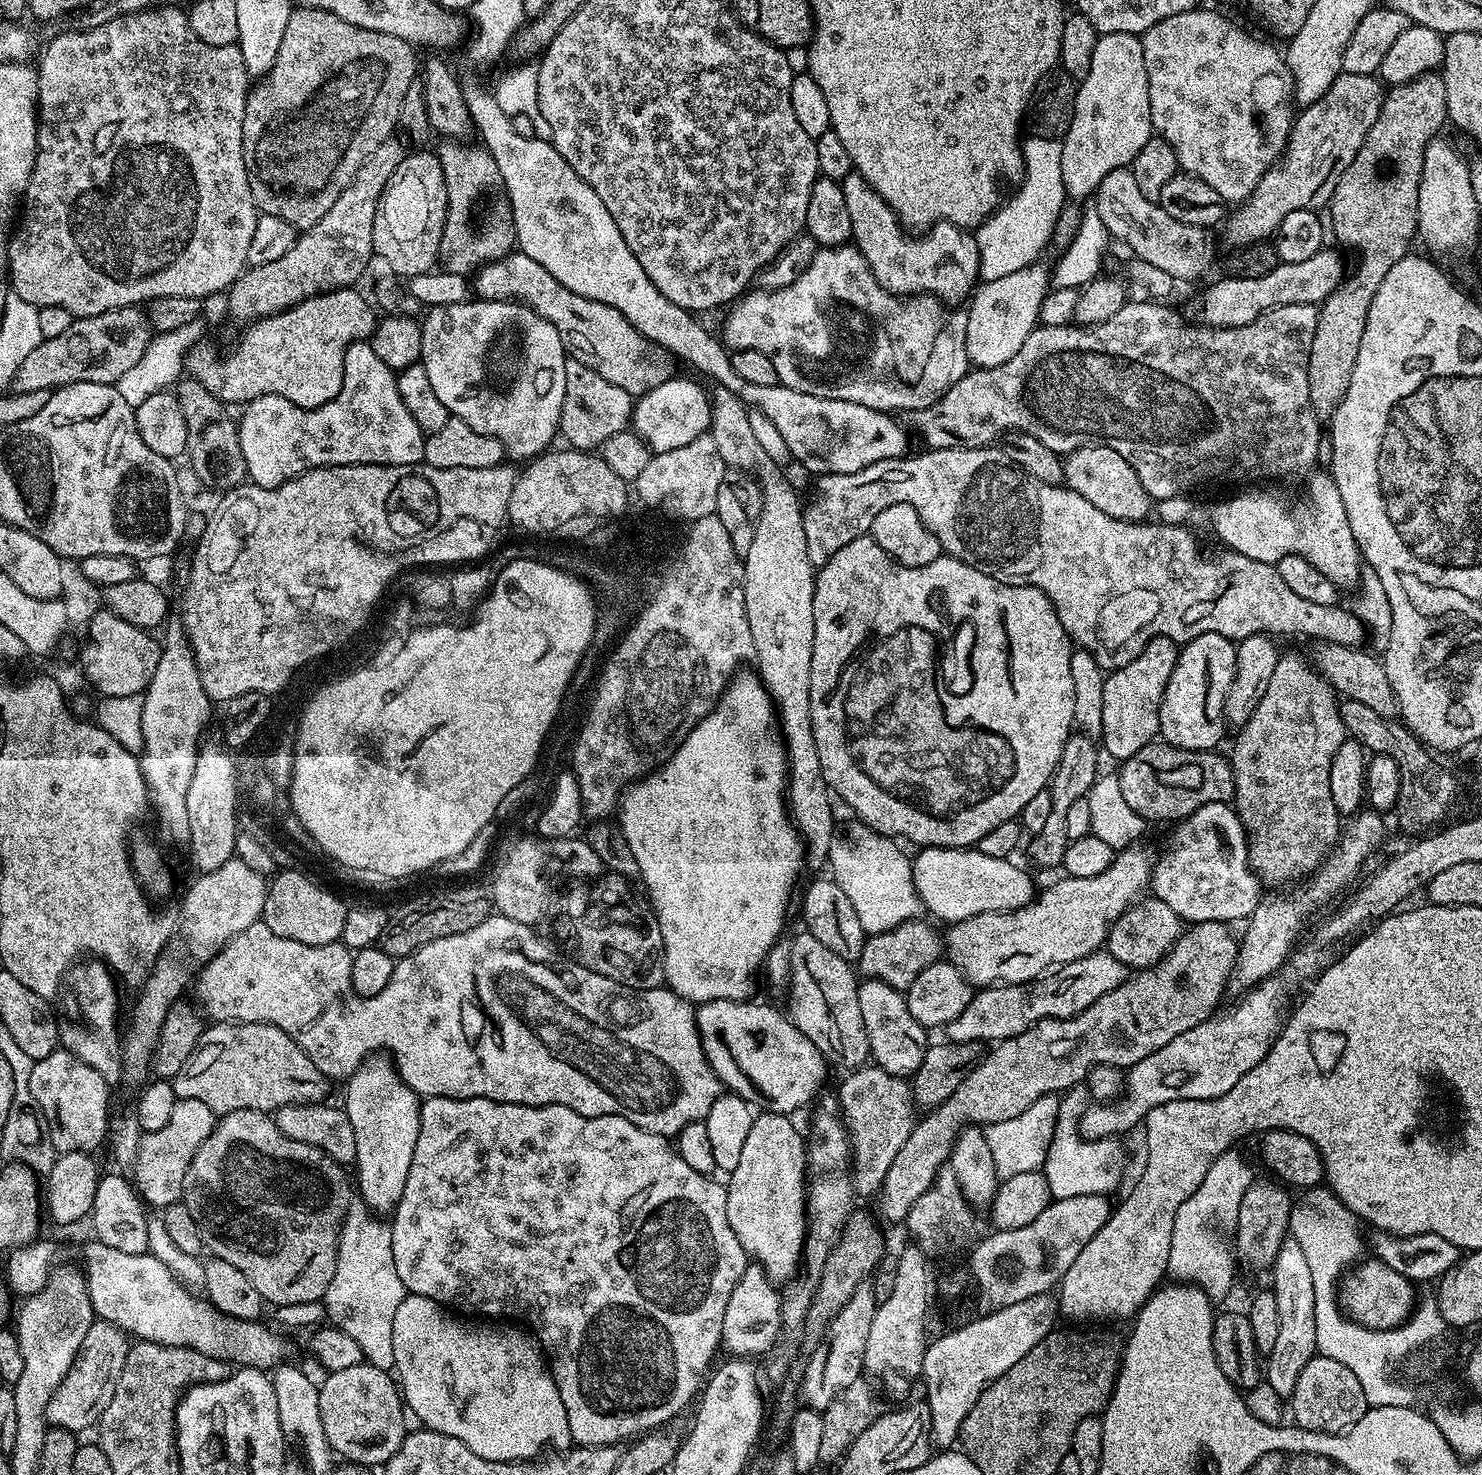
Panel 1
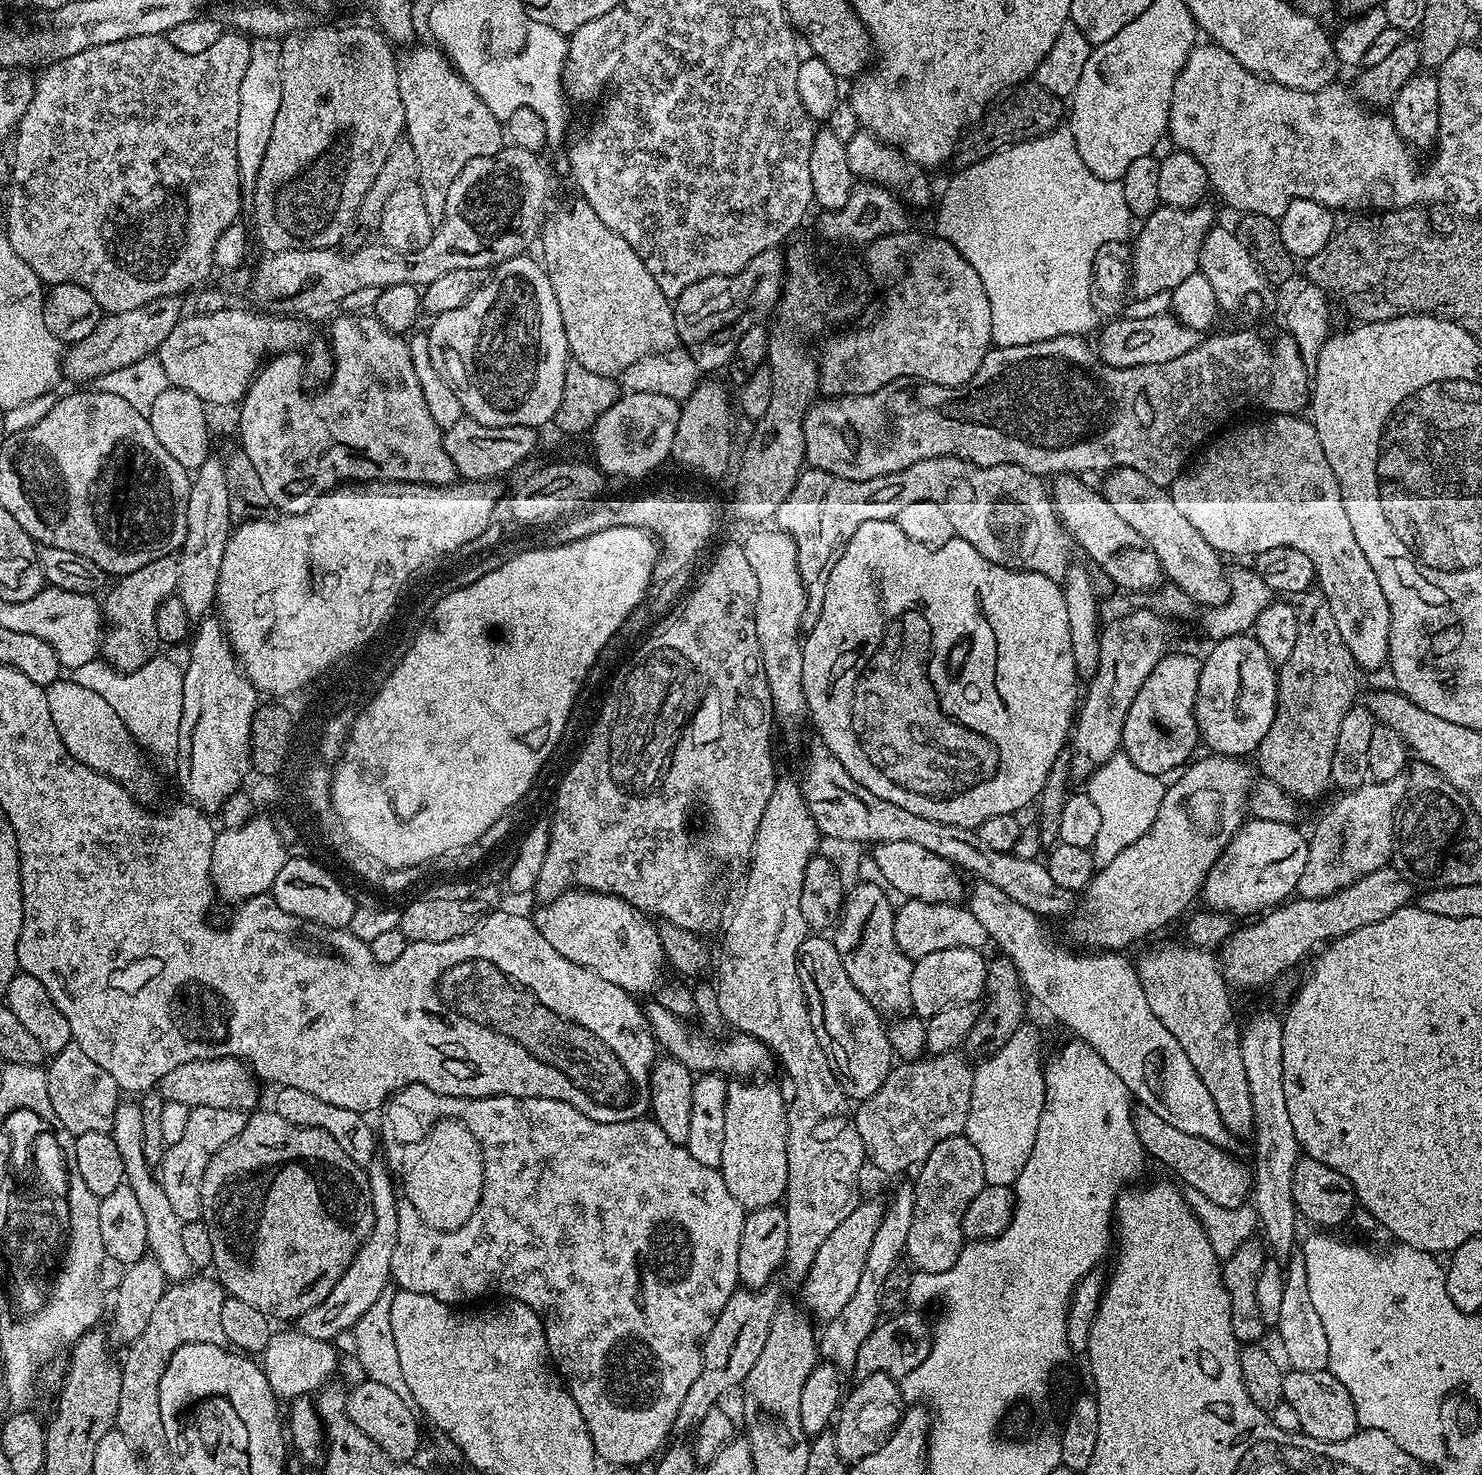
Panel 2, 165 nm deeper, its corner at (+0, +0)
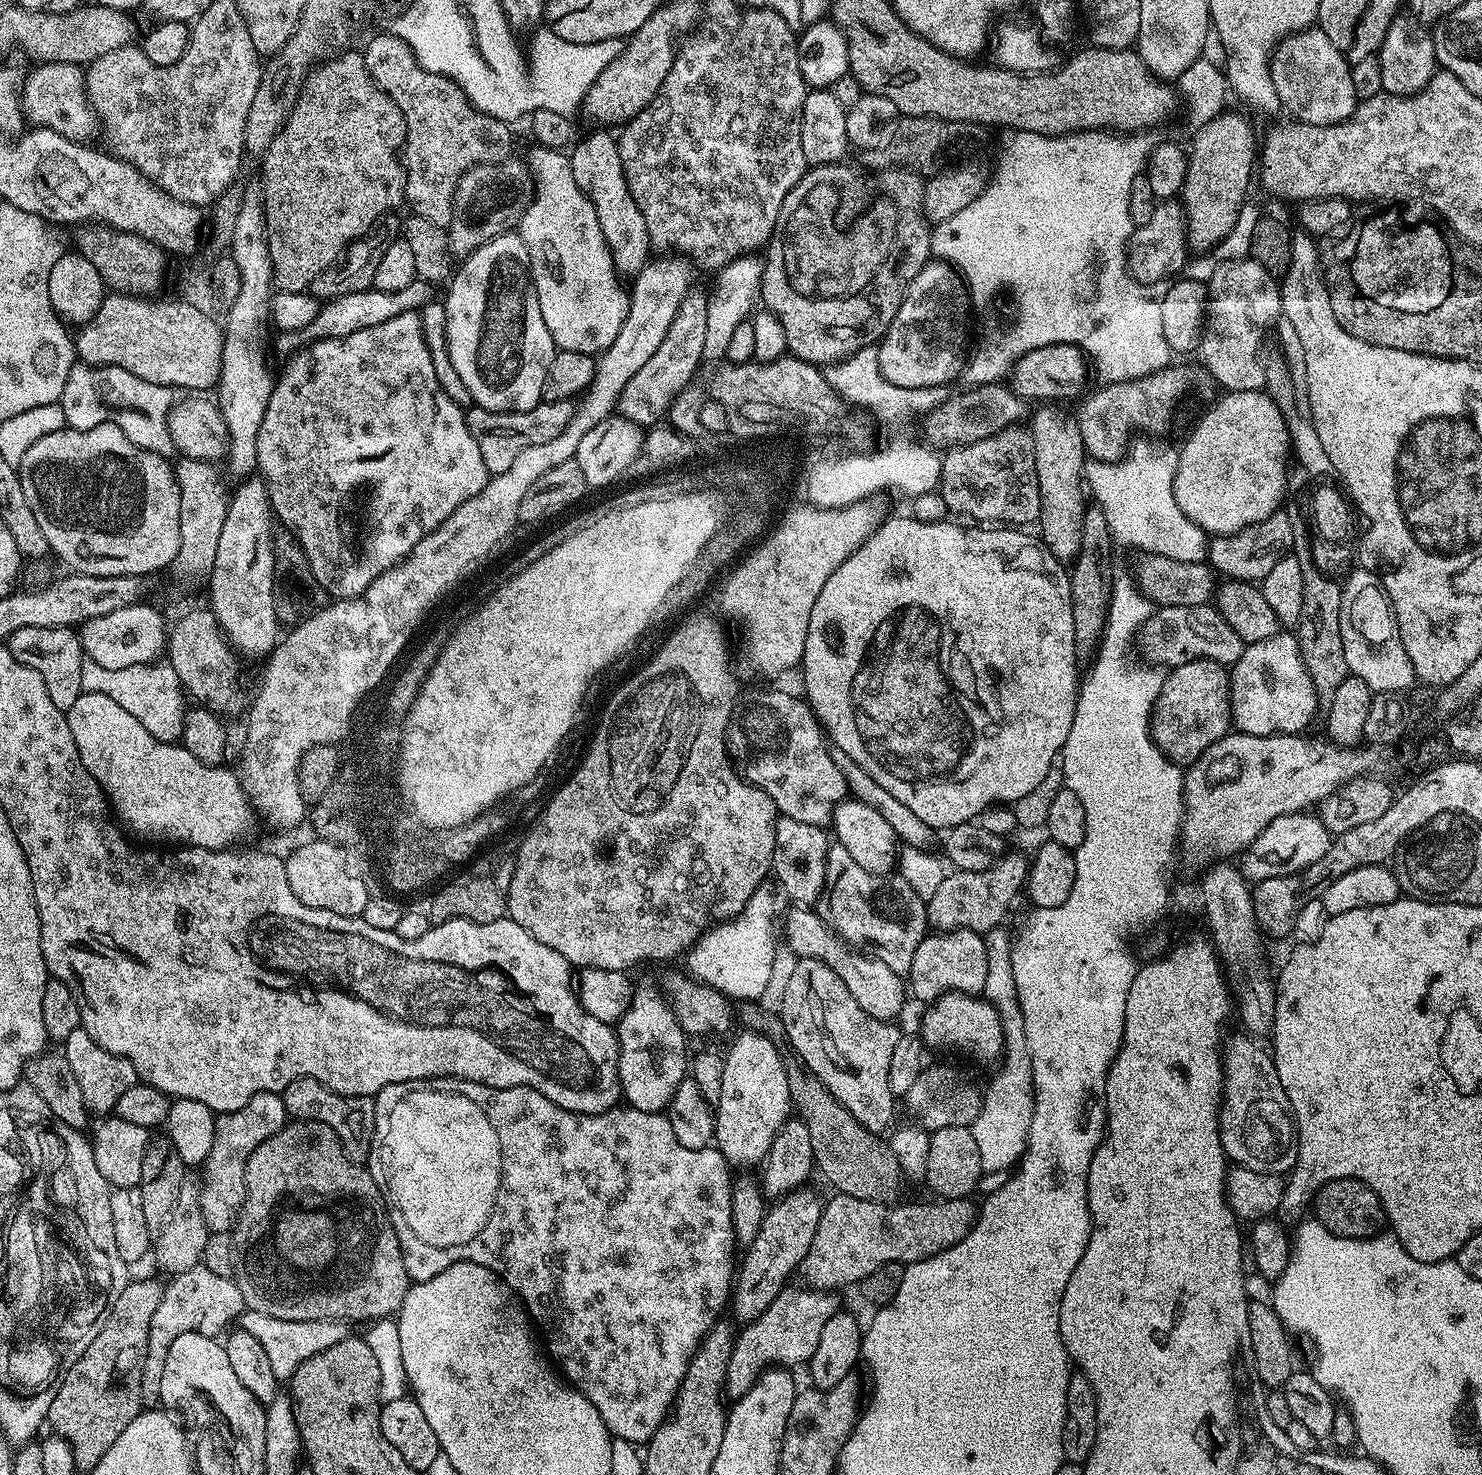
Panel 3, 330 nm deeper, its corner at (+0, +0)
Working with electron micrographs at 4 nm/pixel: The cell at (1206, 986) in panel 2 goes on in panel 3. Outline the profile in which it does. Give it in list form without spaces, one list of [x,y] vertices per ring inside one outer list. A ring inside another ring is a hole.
[[[1247,1035],[1236,1036],[1232,1045],[1222,1052],[1224,1087],[1221,1089],[1221,1103],[1218,1107],[1219,1136],[1225,1157],[1239,1167],[1257,1170],[1259,1173],[1273,1172],[1286,1174],[1296,1164],[1295,1117],[1289,1098],[1282,1088],[1282,1078],[1278,1078],[1276,1061],[1267,1051],[1259,1048],[1255,1039]]]

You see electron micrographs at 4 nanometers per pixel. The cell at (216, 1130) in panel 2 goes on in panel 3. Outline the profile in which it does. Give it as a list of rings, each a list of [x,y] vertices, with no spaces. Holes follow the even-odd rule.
[[[256,1092],[254,1098],[250,1098],[250,1102],[246,1106],[233,1112],[222,1112],[217,1115],[214,1144],[210,1146],[210,1154],[202,1165],[204,1181],[199,1181],[198,1184],[200,1210],[209,1233],[231,1233],[232,1221],[244,1200],[244,1171],[250,1154],[254,1154],[254,1150],[258,1146],[262,1146],[262,1142],[266,1142],[266,1138],[278,1134],[278,1130],[282,1130],[285,1124],[289,1123],[289,1120],[289,1114],[284,1108],[284,1097],[278,1092]]]

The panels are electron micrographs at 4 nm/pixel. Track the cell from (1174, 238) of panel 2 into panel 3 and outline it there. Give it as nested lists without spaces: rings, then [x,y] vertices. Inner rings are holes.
[[[1223,112],[1211,119],[1206,126],[1195,131],[1192,148],[1189,149],[1186,182],[1180,195],[1180,202],[1185,212],[1186,237],[1189,249],[1197,253],[1208,253],[1216,244],[1222,242],[1234,229],[1239,212],[1247,203],[1250,178],[1254,176],[1256,149],[1258,140],[1247,120],[1238,114]]]

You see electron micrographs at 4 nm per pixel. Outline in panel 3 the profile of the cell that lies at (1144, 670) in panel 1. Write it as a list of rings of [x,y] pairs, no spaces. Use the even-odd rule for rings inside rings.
[[[1195,660],[1171,669],[1164,676],[1164,685],[1158,698],[1152,703],[1150,731],[1152,740],[1168,760],[1187,766],[1203,754],[1214,742],[1229,735],[1232,724],[1232,698],[1230,695],[1230,672],[1216,660]]]

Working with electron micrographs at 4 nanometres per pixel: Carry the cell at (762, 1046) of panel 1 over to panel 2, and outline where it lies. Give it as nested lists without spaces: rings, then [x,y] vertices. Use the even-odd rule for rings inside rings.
[[[655,1002],[649,1003],[646,1008],[648,1024],[652,1028],[652,1034],[656,1038],[657,1045],[664,1048],[669,1057],[682,1066],[686,1066],[694,1074],[723,1074],[728,1078],[748,1078],[751,1072],[768,1072],[774,1068],[772,1052],[760,1040],[753,1036],[732,1034],[729,1040],[711,1040],[700,1032],[691,1032],[685,1021],[677,1017],[665,1006]]]

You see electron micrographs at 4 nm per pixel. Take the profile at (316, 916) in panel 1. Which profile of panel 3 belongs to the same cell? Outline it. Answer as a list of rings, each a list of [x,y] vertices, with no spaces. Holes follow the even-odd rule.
[[[317,839],[310,845],[293,847],[290,854],[292,854],[292,857],[289,855],[284,862],[286,866],[286,882],[290,884],[290,890],[294,894],[294,898],[298,898],[298,902],[302,902],[306,906],[314,906],[318,910],[330,910],[339,916],[363,917],[370,889],[358,877],[352,876],[347,862],[344,861],[346,852],[343,847],[339,844],[333,844],[329,840]]]

